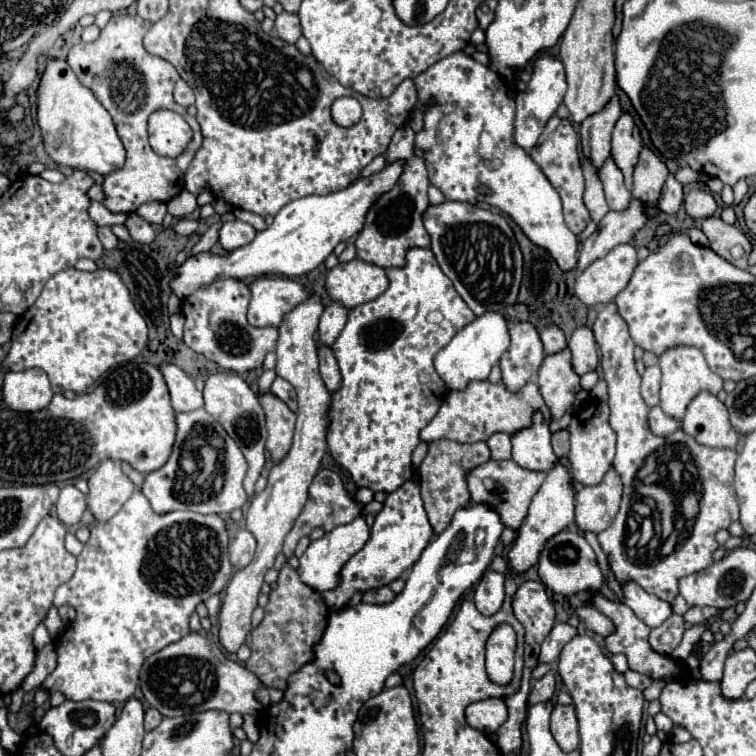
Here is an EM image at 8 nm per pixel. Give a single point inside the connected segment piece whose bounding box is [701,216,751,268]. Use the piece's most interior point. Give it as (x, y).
(722, 237)

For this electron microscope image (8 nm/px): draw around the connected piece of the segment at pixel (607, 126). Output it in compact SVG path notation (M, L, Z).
M613 96L609 106L605 106L605 110L601 110L601 114L593 114L593 116L585 118L585 122L579 126L583 156L591 162L591 166L597 172L609 158L611 130L613 130L615 122L619 120L619 116L621 116L619 98Z

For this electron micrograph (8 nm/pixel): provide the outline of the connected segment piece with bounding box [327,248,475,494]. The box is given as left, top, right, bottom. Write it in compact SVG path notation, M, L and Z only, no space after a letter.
M409 248L407 250L407 256L405 256L405 266L401 268L387 268L385 274L389 278L389 288L375 300L371 302L365 302L353 310L349 310L349 318L347 318L347 324L341 332L341 336L337 338L337 342L331 346L337 362L339 362L339 368L341 368L341 376L343 376L343 384L341 384L341 390L337 390L333 394L333 400L331 400L331 412L329 412L329 420L331 420L331 426L329 426L329 432L327 432L327 442L329 442L329 452L331 456L351 474L353 482L361 488L371 488L373 492L393 492L397 490L399 486L403 486L409 478L411 478L411 454L415 450L415 446L421 442L419 440L419 430L421 426L427 426L431 422L431 418L437 414L437 410L441 408L441 402L445 400L449 388L445 386L445 382L441 380L441 376L435 372L433 368L433 358L435 354L451 340L451 336L457 332L457 328L473 322L475 314L471 312L471 308L463 302L463 298L455 292L453 288L453 282L443 274L443 270L439 268L437 260L435 260L435 254L431 252L431 248Z

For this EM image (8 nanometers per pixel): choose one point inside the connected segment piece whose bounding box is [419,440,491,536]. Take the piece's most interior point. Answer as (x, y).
(443, 488)

